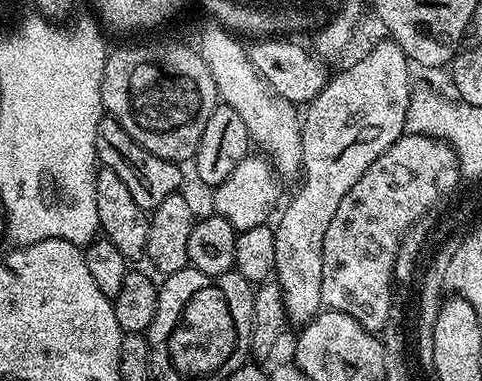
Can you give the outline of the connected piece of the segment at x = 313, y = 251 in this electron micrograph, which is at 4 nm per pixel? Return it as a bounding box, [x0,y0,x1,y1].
[274,37,414,327]

